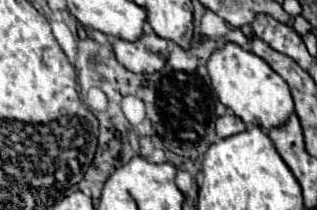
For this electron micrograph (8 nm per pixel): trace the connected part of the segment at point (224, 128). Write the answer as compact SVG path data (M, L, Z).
M231 114L221 116L217 122L217 136L221 136L221 138L229 138L243 130L245 130L245 124L237 116L231 116Z

